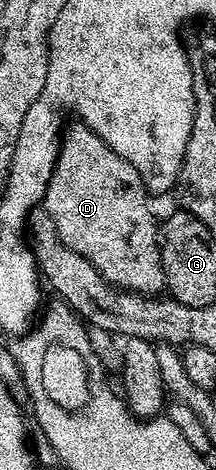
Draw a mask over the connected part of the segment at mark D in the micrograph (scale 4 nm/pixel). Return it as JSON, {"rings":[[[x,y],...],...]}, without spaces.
{"rings":[[[74,121],[74,124],[67,126],[60,136],[60,146],[58,149],[58,163],[54,167],[54,172],[50,178],[50,184],[46,190],[44,200],[44,210],[50,215],[52,221],[55,222],[56,233],[59,239],[68,249],[74,250],[78,254],[82,254],[84,258],[91,263],[102,274],[103,278],[119,289],[125,289],[131,292],[137,292],[140,295],[157,296],[159,293],[166,291],[166,278],[164,277],[164,269],[162,268],[162,249],[160,246],[160,227],[154,223],[154,215],[150,212],[150,207],[146,204],[148,200],[148,192],[146,186],[142,183],[140,173],[132,165],[128,165],[128,161],[124,161],[124,157],[120,157],[120,153],[116,153],[109,145],[106,144],[101,137],[92,129],[88,129],[85,123]]]}

